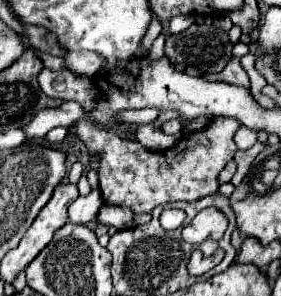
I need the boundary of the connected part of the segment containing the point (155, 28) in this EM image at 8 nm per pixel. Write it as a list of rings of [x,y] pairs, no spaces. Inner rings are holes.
[[[154,16],[152,22],[150,22],[150,28],[148,28],[148,32],[146,32],[144,40],[142,40],[142,46],[144,46],[144,48],[150,48],[152,42],[154,42],[154,38],[156,38],[160,32],[162,32],[162,24],[160,24],[160,20]]]

